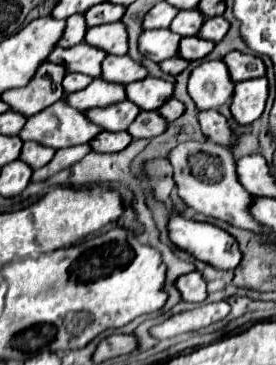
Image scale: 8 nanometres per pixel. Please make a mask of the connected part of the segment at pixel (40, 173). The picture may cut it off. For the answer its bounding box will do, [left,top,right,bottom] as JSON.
[32,144,90,182]

